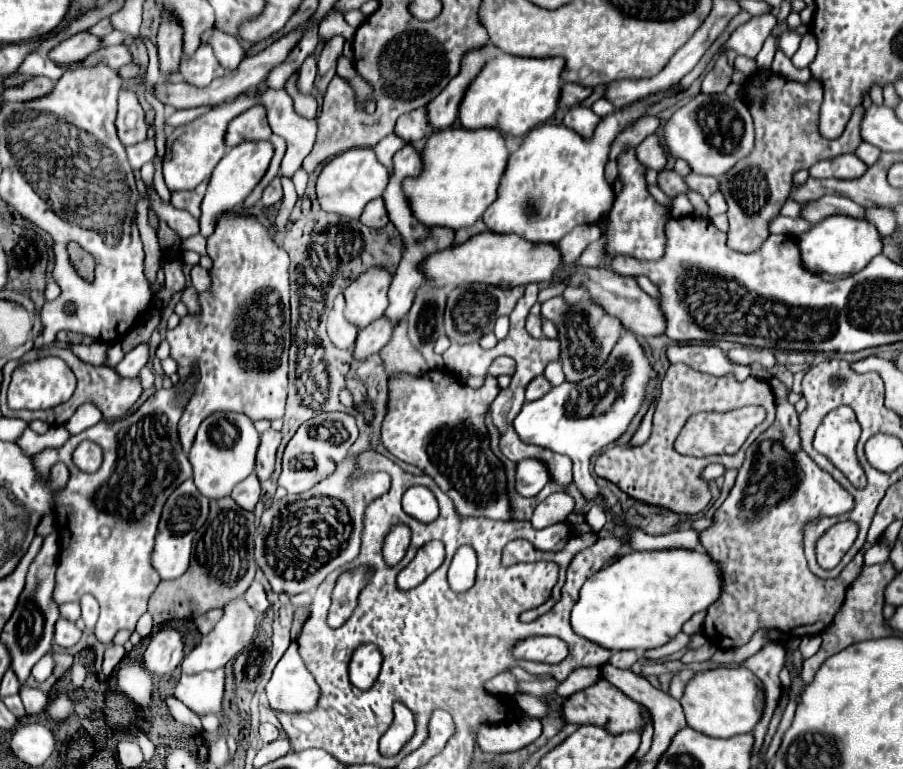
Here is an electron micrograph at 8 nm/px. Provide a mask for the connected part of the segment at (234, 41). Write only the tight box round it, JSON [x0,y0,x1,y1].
[202,28,244,70]

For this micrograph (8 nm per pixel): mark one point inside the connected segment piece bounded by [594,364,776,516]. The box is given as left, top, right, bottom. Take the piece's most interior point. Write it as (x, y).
(654, 473)

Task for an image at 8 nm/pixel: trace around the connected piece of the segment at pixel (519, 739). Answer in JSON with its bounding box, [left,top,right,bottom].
[476,718,542,752]

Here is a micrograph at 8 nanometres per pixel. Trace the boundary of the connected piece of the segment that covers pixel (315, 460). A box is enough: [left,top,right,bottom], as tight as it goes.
[278,412,358,494]

